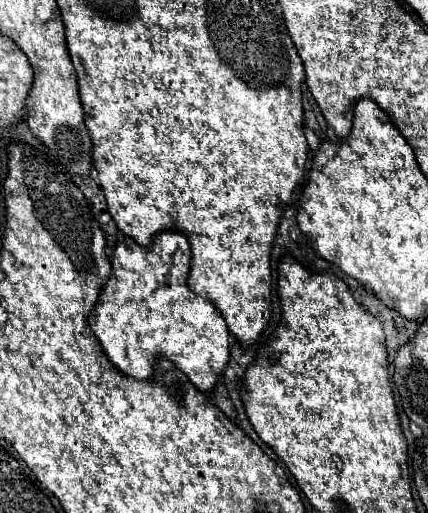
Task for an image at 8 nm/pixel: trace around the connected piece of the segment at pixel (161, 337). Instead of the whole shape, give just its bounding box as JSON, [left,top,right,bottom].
[88,231,230,393]

